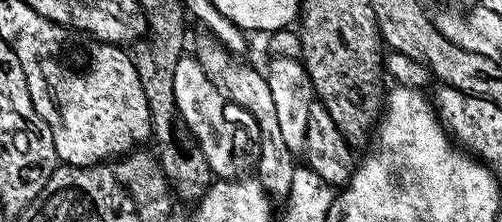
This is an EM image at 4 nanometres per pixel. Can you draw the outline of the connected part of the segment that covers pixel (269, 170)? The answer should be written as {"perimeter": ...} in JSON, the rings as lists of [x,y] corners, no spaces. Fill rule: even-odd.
{"perimeter":[[[219,43],[204,45],[198,52],[198,60],[204,70],[211,75],[217,85],[221,86],[229,102],[237,101],[250,116],[256,120],[260,128],[260,158],[256,161],[255,176],[260,179],[262,187],[272,199],[287,198],[291,191],[291,179],[294,176],[297,162],[290,147],[282,139],[282,131],[278,127],[278,111],[274,111],[274,95],[270,95],[268,78],[263,72],[254,69],[243,69],[232,53]],[[294,160],[294,161],[292,161]]]}

